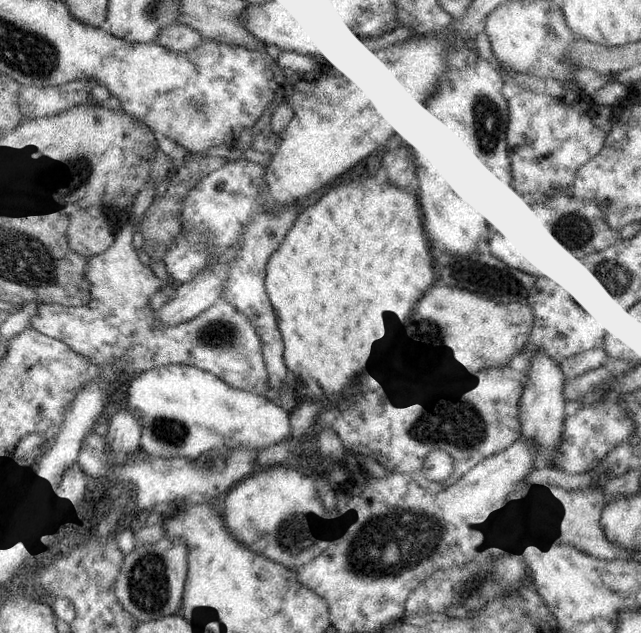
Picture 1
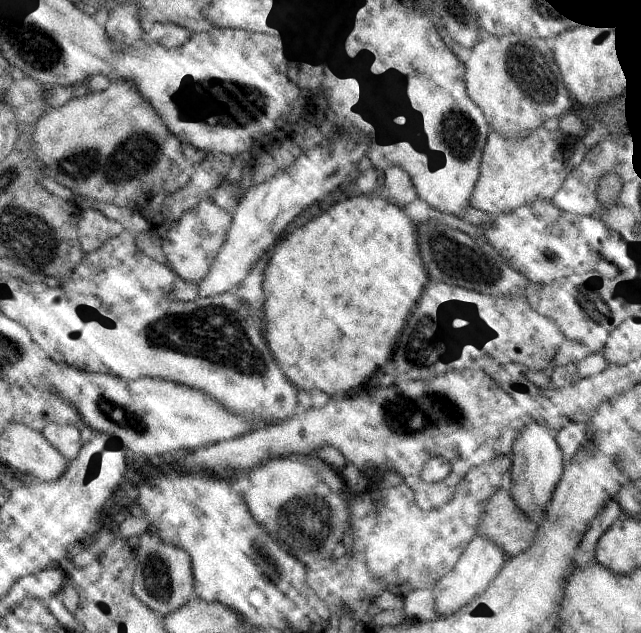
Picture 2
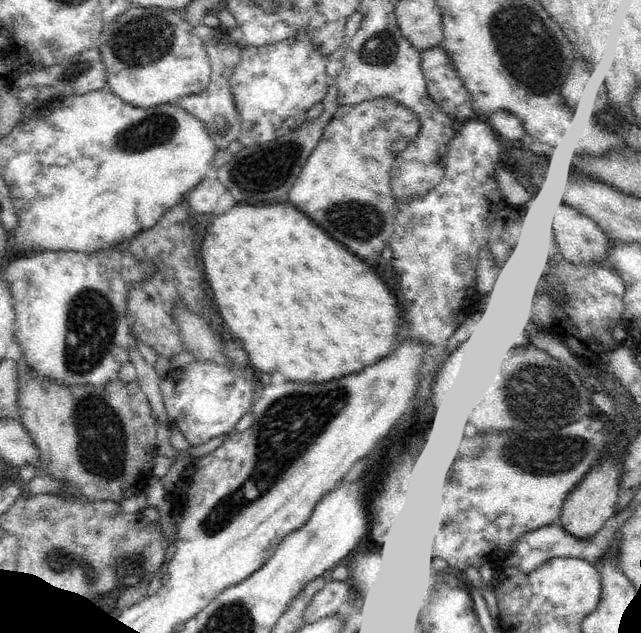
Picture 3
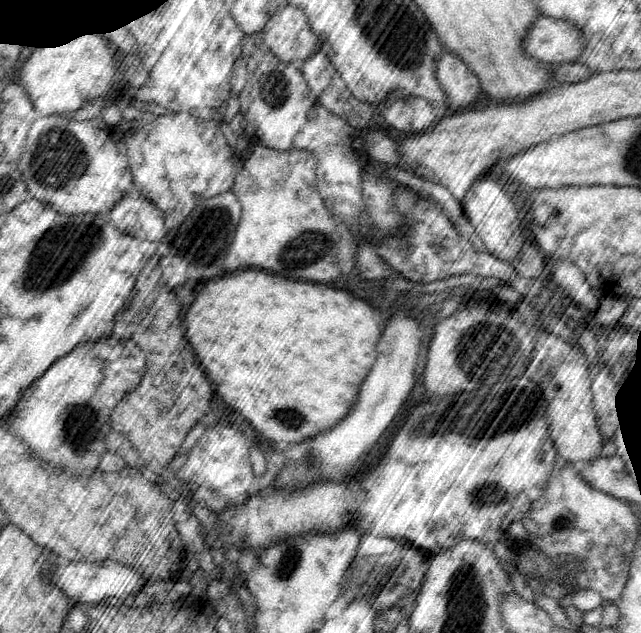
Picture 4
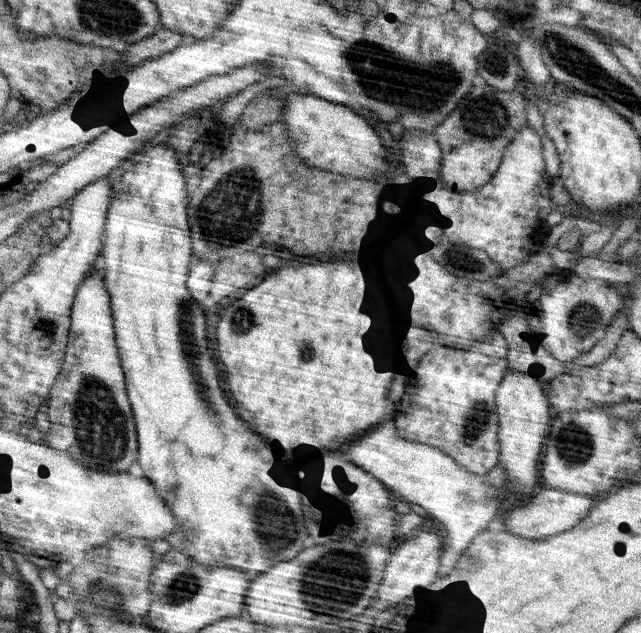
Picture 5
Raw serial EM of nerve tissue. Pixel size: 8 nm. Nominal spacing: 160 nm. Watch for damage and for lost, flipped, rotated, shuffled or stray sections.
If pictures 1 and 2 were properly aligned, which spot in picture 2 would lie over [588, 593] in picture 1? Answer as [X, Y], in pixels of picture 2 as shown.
[585, 595]

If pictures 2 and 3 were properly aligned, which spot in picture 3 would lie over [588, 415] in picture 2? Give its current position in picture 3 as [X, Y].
[486, 90]

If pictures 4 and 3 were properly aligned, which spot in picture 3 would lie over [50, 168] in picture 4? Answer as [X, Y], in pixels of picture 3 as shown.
[142, 59]

